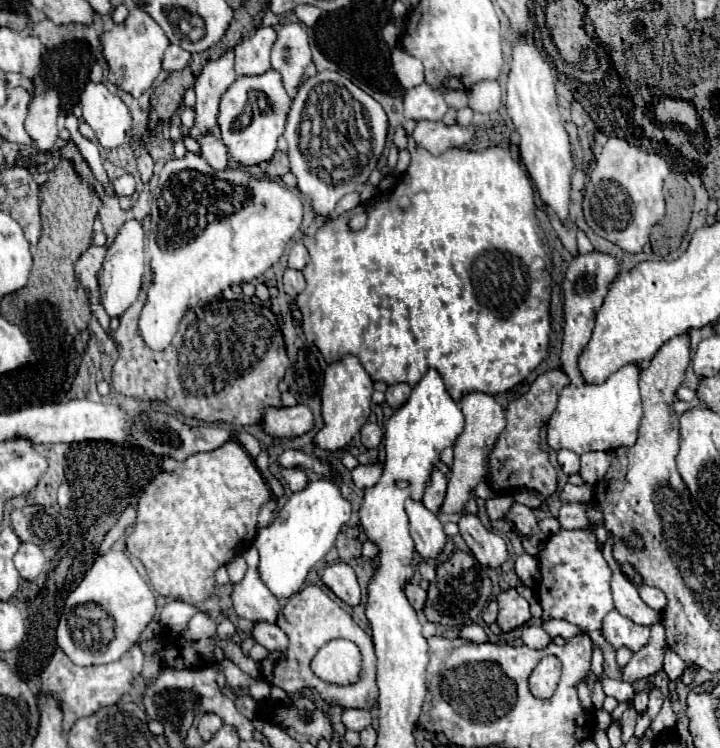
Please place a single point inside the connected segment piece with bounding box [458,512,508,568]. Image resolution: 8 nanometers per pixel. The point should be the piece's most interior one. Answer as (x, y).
(489, 549)

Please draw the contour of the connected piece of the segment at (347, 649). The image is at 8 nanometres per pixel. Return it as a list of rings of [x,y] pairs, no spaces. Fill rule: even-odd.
[[[330,640],[310,662],[312,672],[332,684],[350,684],[360,674],[360,650],[350,640]]]

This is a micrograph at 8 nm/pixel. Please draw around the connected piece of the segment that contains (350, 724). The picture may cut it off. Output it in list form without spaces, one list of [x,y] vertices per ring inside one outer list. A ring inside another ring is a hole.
[[[350,708],[350,710],[344,710],[342,712],[342,722],[344,722],[344,726],[348,730],[362,732],[366,726],[370,726],[372,716],[370,716],[368,710],[362,710],[362,708],[360,710],[354,710],[354,708]]]

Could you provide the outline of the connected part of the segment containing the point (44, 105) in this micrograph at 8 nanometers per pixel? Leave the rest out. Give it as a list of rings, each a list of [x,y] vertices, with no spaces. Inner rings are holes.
[[[48,88],[36,92],[30,102],[30,112],[26,118],[26,132],[36,144],[38,152],[50,152],[58,140],[58,114],[60,114],[60,96],[56,90]]]

